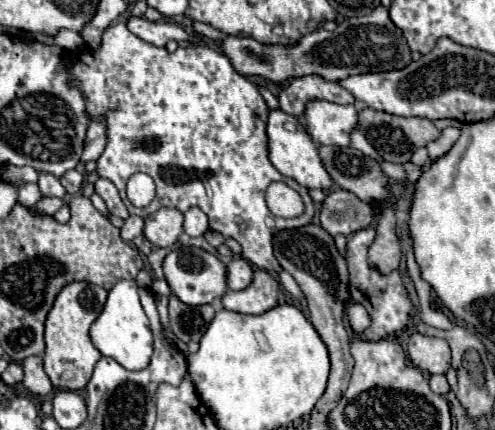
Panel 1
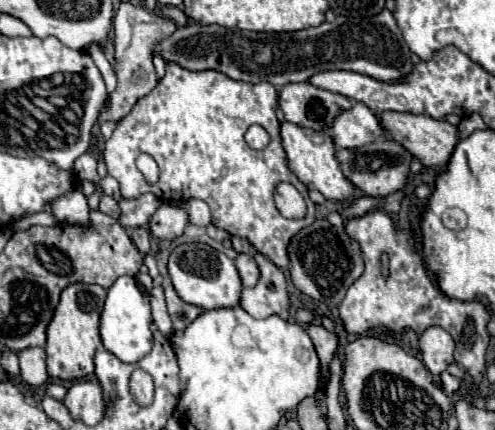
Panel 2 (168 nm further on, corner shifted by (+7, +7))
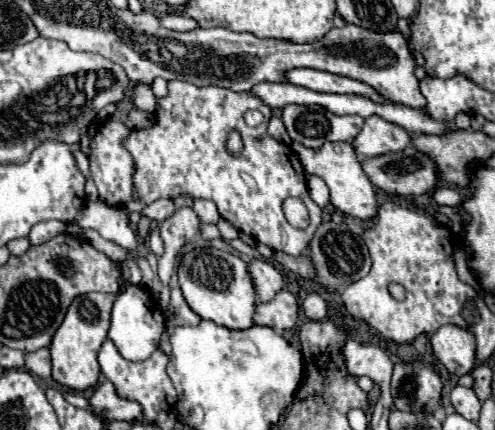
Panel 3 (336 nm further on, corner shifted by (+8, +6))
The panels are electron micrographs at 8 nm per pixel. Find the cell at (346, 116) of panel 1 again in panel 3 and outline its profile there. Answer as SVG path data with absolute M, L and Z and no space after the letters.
M376 115L376 117L366 119L364 129L354 139L352 145L364 157L378 157L384 153L400 151L408 147L410 141L412 141L412 135L406 129L390 121L384 121L382 117Z

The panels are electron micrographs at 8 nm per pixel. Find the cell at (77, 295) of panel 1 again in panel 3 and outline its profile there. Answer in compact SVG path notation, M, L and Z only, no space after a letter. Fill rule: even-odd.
M86 293L72 301L50 345L52 379L58 381L62 387L68 387L72 391L86 391L98 385L100 365L96 361L96 355L100 351L102 341L108 335L112 305L114 305L114 295L108 295L108 293ZM82 313L84 313L84 319L82 319Z

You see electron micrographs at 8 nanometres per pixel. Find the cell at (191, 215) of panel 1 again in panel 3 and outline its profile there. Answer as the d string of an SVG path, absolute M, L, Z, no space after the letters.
M196 199L192 209L196 211L196 215L200 217L202 223L218 223L220 215L218 215L218 209L216 209L216 203L214 201L206 201L206 199Z

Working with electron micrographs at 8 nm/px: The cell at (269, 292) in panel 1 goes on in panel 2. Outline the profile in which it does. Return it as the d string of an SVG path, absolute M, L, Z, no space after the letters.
M259 254L259 272L261 280L253 288L241 290L239 306L249 312L253 318L267 318L271 314L281 314L289 308L287 282L283 272Z

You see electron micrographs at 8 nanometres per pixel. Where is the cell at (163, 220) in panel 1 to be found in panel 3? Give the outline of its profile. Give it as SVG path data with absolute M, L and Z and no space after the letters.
M180 207L170 219L160 223L160 237L164 241L164 255L158 259L158 275L162 281L162 307L168 305L170 301L170 291L168 291L168 281L174 273L174 263L180 253L180 249L200 233L200 219L190 207Z

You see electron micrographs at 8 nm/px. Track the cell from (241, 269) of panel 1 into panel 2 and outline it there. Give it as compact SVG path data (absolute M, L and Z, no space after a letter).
M237 254L235 266L239 270L243 286L255 286L257 284L257 280L259 280L259 268L257 268L257 264L255 264L255 260L251 256Z

